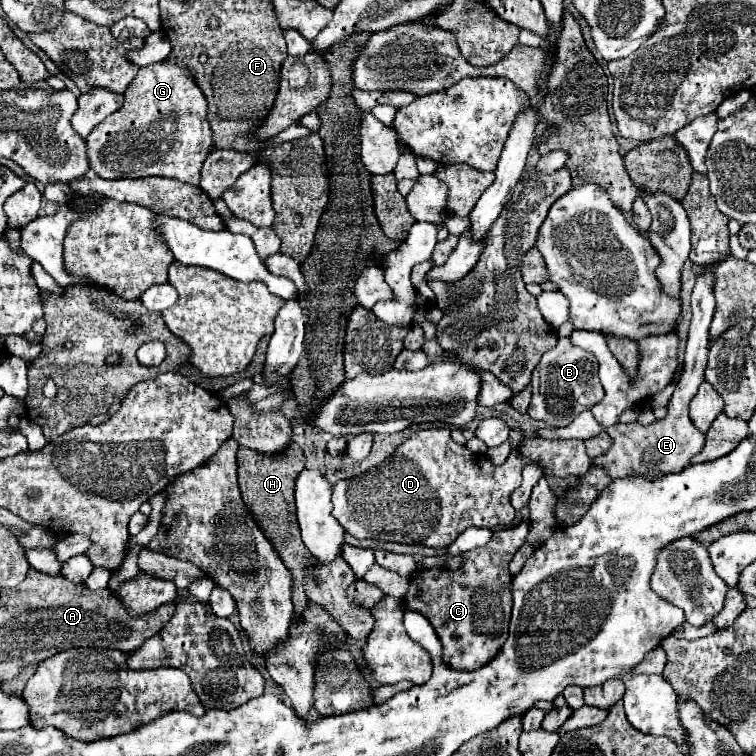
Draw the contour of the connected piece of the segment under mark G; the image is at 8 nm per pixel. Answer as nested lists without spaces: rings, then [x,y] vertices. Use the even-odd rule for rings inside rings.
[[[174,62],[140,68],[124,92],[124,104],[86,138],[90,168],[104,180],[170,176],[198,186],[200,168],[212,150],[206,98],[194,78]]]

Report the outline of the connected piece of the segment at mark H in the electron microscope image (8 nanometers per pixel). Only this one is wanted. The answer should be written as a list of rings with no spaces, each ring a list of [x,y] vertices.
[[[292,440],[292,448],[282,452],[280,456],[260,456],[260,452],[252,452],[252,448],[238,448],[238,484],[242,492],[242,500],[246,508],[252,512],[254,520],[258,522],[264,536],[272,542],[276,552],[280,554],[284,566],[292,572],[294,586],[292,586],[292,602],[296,614],[300,614],[308,602],[302,590],[302,578],[308,574],[306,564],[312,562],[312,554],[304,548],[300,538],[298,522],[296,522],[296,508],[294,508],[294,480],[304,470],[304,454],[300,446]]]

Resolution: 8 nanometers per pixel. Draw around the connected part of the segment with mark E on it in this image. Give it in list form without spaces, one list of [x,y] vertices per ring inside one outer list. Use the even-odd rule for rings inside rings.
[[[710,264],[706,266],[702,274],[696,276],[696,286],[692,292],[692,324],[690,324],[690,334],[688,334],[688,344],[686,344],[686,354],[684,354],[682,376],[668,402],[666,418],[656,420],[650,426],[632,422],[632,424],[618,424],[606,430],[612,438],[612,446],[604,456],[594,458],[592,466],[604,468],[612,480],[632,478],[632,476],[656,480],[666,474],[676,474],[684,470],[690,464],[692,456],[700,454],[704,448],[704,434],[696,432],[694,424],[690,422],[688,404],[698,392],[698,386],[704,382],[704,368],[706,368],[706,356],[708,356],[708,328],[710,328],[714,308],[716,308],[716,300],[712,296],[712,284],[716,280],[716,276],[712,276],[712,268],[716,266],[720,264]]]

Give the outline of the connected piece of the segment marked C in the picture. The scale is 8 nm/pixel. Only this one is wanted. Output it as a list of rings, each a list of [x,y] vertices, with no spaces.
[[[520,522],[514,528],[494,530],[486,546],[460,556],[462,566],[456,572],[420,568],[410,576],[410,586],[402,602],[408,610],[428,618],[444,646],[444,660],[452,668],[476,670],[490,662],[506,642],[512,610],[512,576],[508,562],[524,544],[528,528],[528,522]]]

